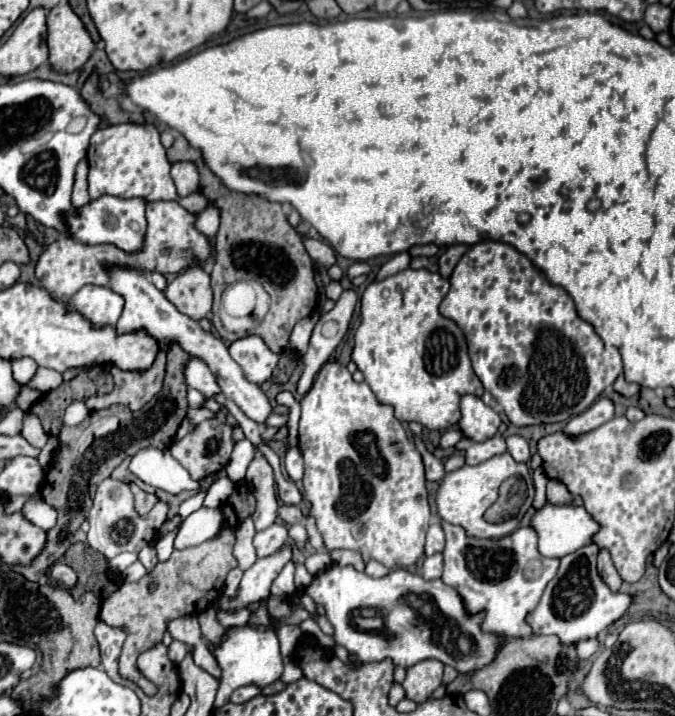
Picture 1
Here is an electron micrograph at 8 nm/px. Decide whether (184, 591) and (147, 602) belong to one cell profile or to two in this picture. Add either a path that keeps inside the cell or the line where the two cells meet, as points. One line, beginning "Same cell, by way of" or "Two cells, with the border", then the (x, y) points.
Same cell, by way of (166, 602)

